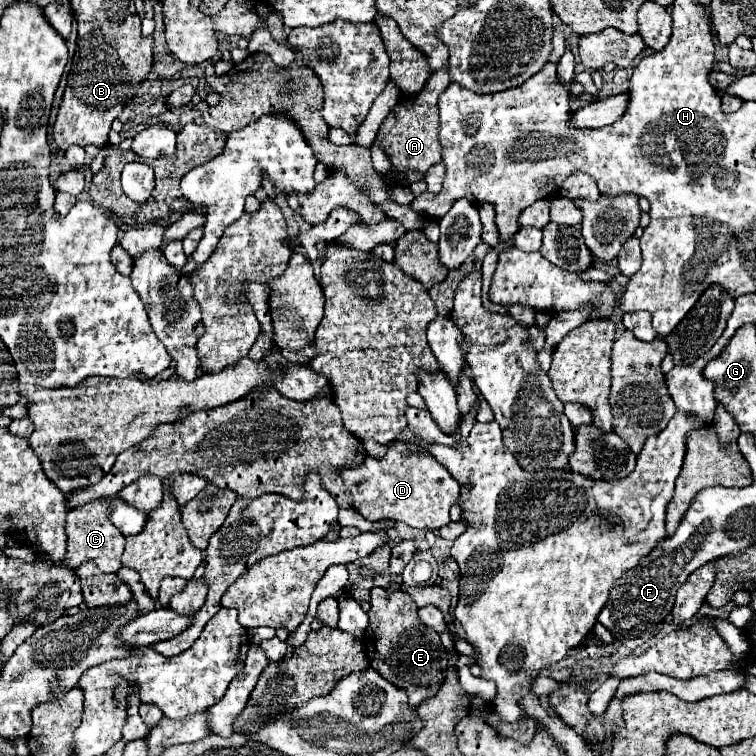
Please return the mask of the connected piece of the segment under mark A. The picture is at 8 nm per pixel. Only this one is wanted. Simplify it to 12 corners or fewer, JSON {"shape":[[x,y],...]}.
{"shape":[[448,62],[396,104],[378,140],[394,180],[440,162]]}

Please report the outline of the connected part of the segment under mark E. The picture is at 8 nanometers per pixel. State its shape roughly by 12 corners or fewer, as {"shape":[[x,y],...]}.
{"shape":[[374,588],[370,666],[416,708],[448,652],[402,590]]}

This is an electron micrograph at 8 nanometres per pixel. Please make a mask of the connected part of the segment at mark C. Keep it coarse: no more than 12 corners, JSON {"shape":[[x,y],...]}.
{"shape":[[94,500],[68,512],[68,552],[76,570],[94,560],[102,572],[122,566],[124,534],[110,504]]}

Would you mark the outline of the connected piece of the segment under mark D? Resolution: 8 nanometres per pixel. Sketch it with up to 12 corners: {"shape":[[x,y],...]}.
{"shape":[[392,444],[340,470],[372,522],[450,524],[460,484],[430,454]]}

